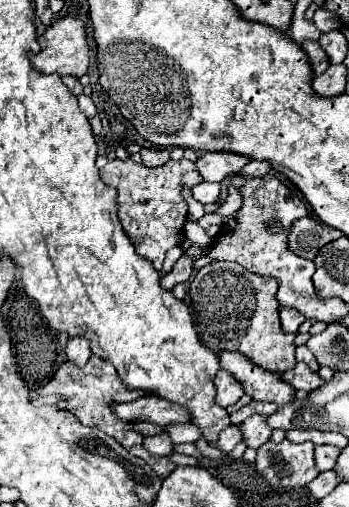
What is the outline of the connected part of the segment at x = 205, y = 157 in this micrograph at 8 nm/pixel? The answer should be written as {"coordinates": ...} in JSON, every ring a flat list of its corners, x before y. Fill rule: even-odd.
{"coordinates":[[204,152,196,160,196,168,204,182,222,182,226,176,240,172,250,160,232,152]]}

